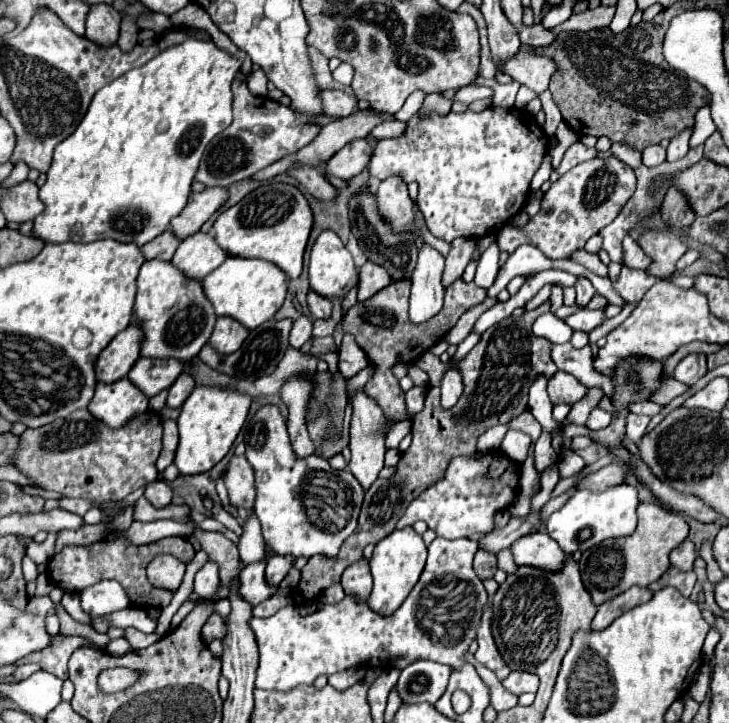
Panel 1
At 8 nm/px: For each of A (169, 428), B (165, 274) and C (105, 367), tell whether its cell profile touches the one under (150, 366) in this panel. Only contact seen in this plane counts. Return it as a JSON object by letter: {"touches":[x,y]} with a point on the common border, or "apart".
{"A":"apart","B":{"touches":[163,357]},"C":{"touches":[132,366]}}

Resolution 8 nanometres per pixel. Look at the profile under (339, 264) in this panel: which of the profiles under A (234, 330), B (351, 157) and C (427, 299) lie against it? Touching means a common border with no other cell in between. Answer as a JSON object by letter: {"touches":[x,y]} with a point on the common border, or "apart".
{"A":"apart","B":"apart","C":"apart"}

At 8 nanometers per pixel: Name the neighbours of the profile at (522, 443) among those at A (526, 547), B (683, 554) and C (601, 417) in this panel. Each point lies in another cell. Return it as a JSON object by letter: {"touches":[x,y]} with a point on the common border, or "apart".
{"A":"apart","B":"apart","C":"apart"}

